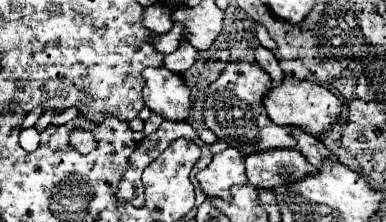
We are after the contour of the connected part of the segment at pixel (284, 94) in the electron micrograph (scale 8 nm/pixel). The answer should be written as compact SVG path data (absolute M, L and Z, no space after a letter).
M287 75L283 79L283 83L275 85L271 89L269 97L265 97L265 109L267 109L269 117L273 119L273 123L285 125L285 127L299 127L305 133L319 139L321 135L325 135L331 129L333 123L339 121L343 103L327 87L317 85L313 81L297 81L295 77Z

